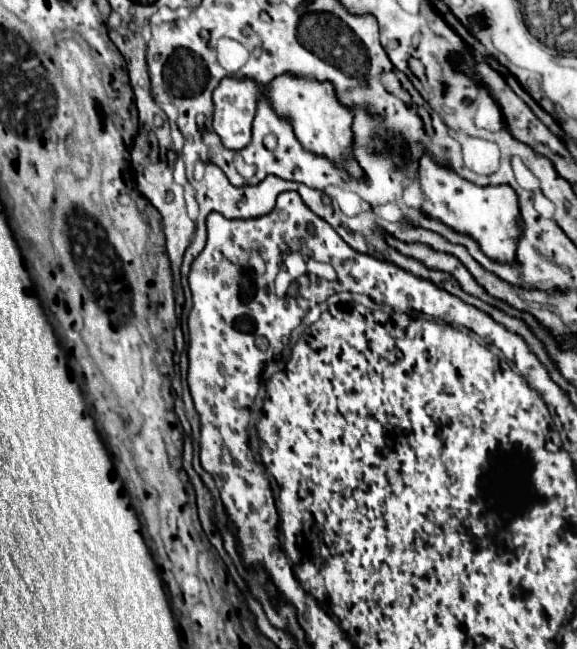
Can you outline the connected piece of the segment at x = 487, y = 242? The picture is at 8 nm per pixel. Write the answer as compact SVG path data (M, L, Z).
M425 154L421 158L421 174L419 174L425 202L421 210L429 214L431 218L437 218L451 226L457 232L465 232L471 238L475 238L481 246L481 250L497 260L497 262L513 262L513 250L517 250L517 194L511 186L477 186L473 182L467 182L453 174L453 170L441 170Z

